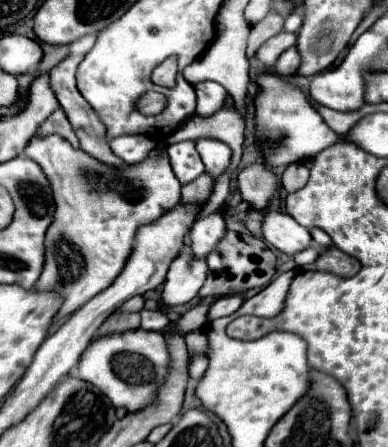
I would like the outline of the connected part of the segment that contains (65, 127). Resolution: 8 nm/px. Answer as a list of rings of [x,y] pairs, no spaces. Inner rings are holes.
[[[55,109],[55,111],[53,111],[53,115],[51,115],[43,125],[41,125],[39,133],[43,133],[43,135],[57,133],[57,135],[65,137],[67,141],[71,141],[71,145],[73,145],[73,147],[79,147],[79,141],[77,141],[77,137],[73,137],[71,123],[69,123],[69,119],[67,119],[67,115],[65,115],[65,111],[63,111],[63,109]]]

